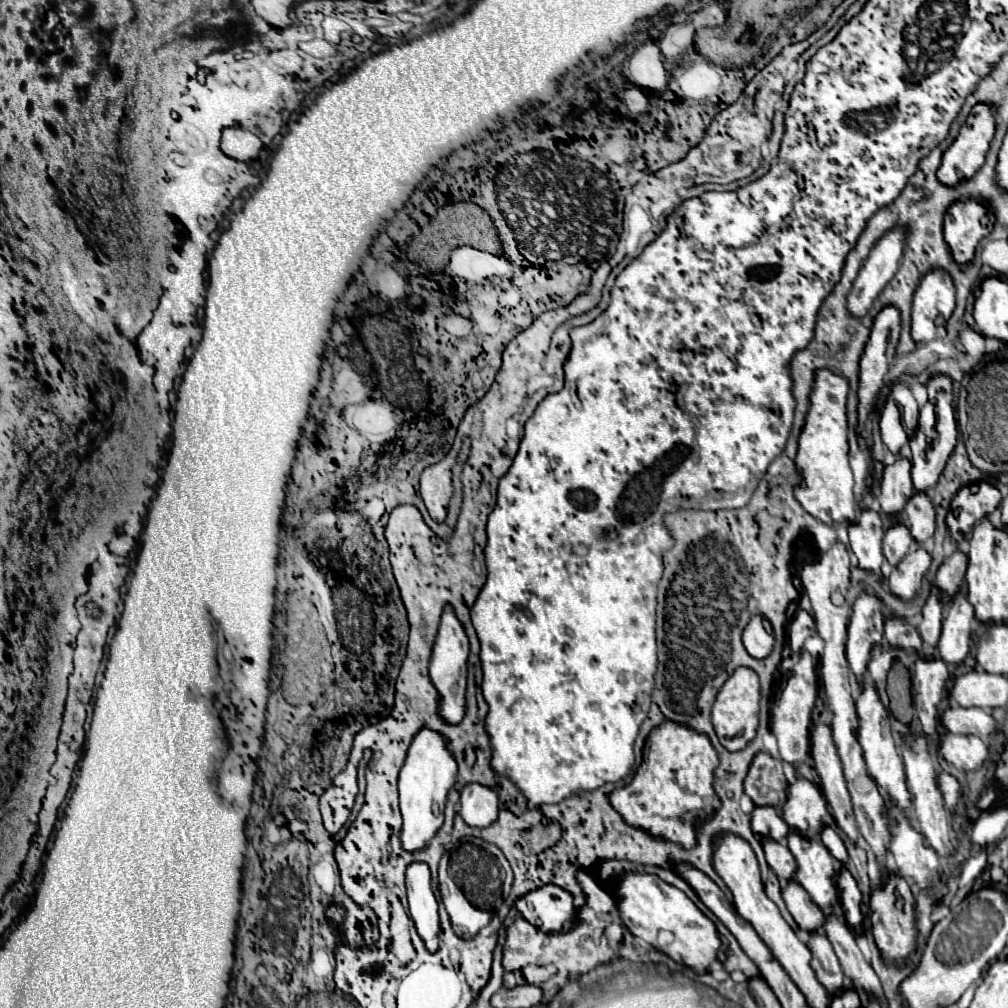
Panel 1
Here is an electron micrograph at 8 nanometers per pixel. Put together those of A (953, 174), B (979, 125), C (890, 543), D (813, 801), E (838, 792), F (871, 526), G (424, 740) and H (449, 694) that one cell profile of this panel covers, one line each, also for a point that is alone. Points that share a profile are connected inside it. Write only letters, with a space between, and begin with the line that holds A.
A B
C
D
E
F
G
H

